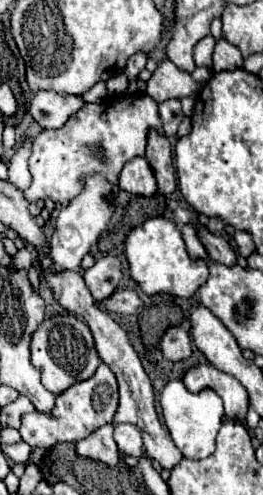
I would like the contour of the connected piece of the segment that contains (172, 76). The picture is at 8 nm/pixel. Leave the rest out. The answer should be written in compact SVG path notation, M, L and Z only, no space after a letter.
M162 61L152 77L146 81L146 95L150 95L156 103L162 103L166 99L182 99L190 93L198 91L200 85L190 77L190 73L180 71L170 61Z

